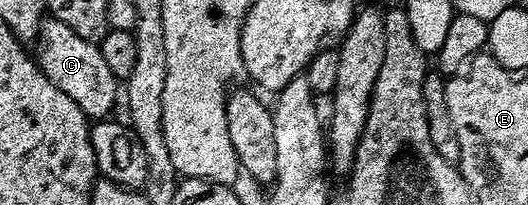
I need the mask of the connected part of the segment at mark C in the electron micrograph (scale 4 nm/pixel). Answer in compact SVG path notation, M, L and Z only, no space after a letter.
M52 19L41 22L41 36L35 42L35 60L42 71L85 112L90 119L105 119L110 116L113 104L119 101L119 82L103 60L100 48L87 39L79 39L67 23L59 23Z

